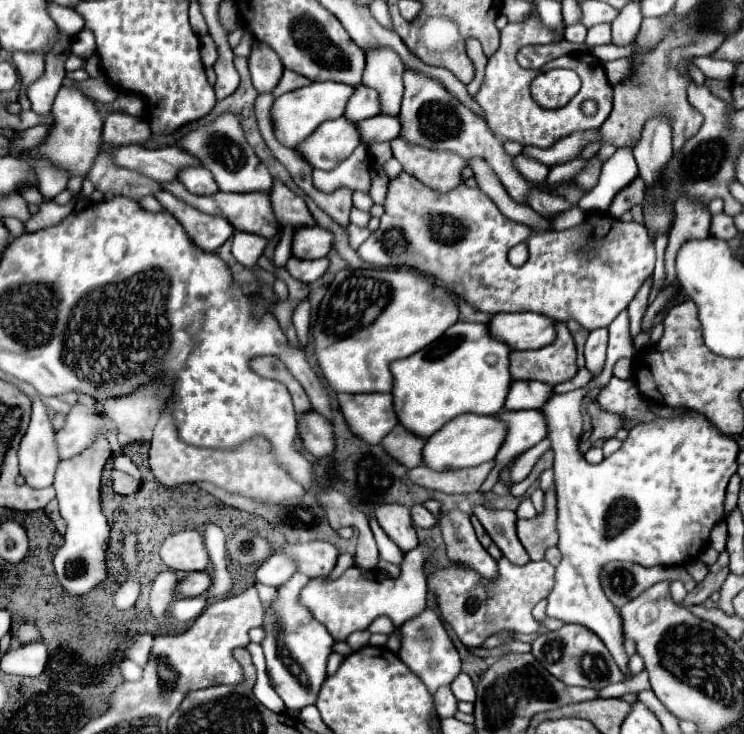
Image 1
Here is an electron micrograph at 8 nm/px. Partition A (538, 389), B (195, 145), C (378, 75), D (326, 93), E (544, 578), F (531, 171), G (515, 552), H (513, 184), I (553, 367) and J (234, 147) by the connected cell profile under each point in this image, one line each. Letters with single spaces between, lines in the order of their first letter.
A
B J
C
D
E
F
G
H
I

